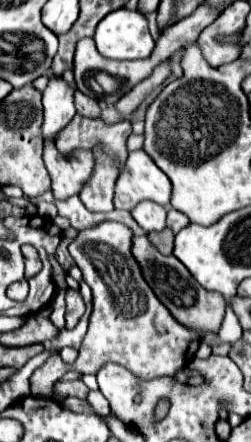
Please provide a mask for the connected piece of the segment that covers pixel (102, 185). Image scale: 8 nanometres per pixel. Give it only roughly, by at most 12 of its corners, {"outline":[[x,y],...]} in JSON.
{"outline":[[96,156],[96,172],[82,188],[88,210],[114,210],[112,196],[120,172],[112,160]]}

